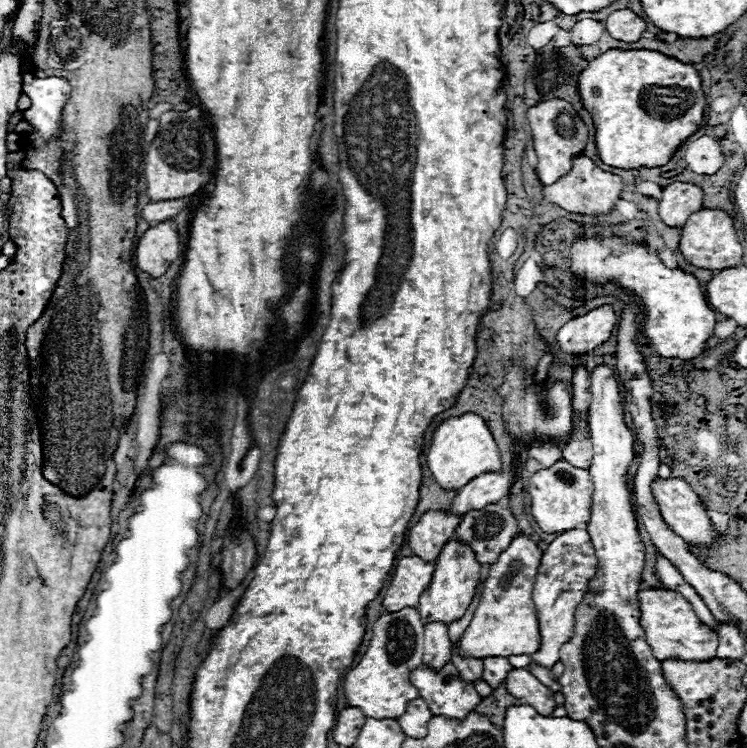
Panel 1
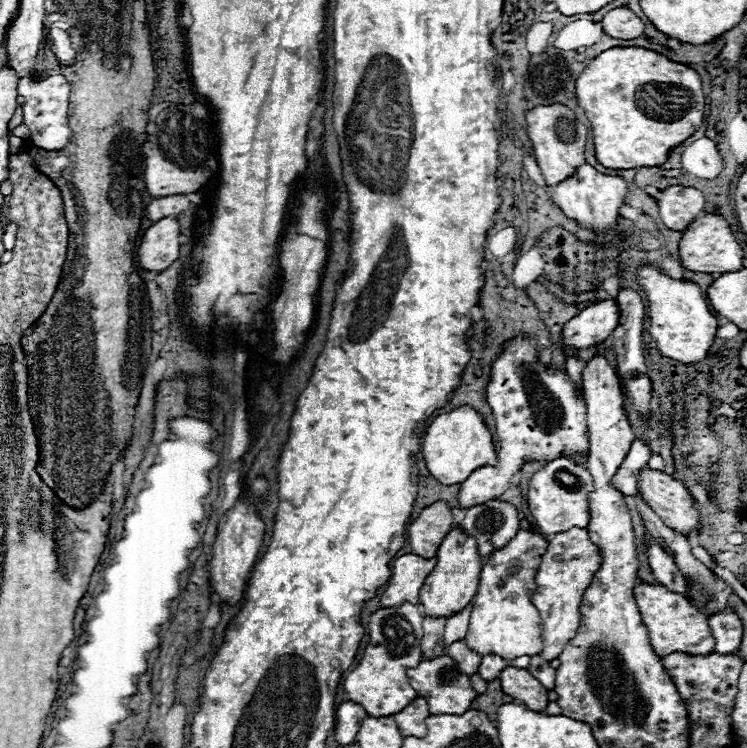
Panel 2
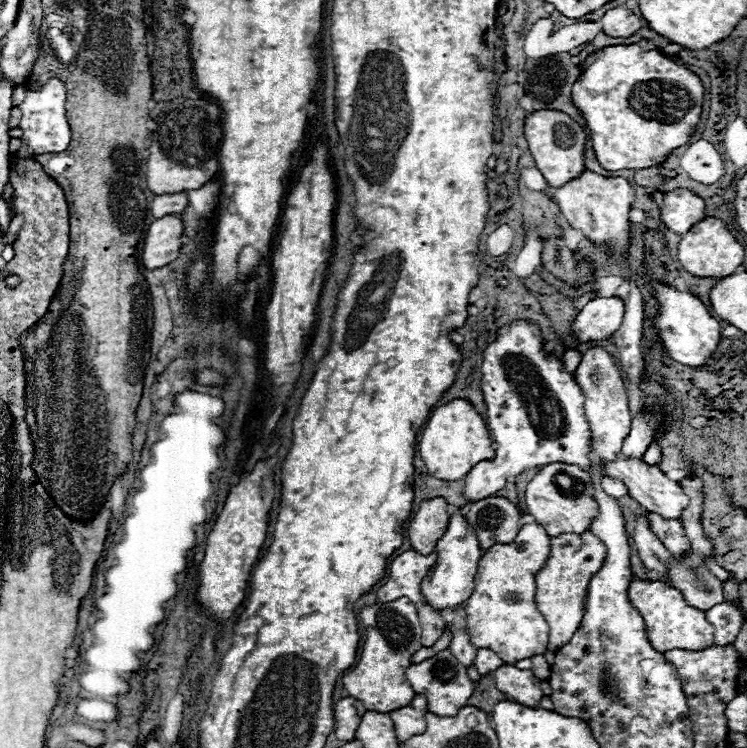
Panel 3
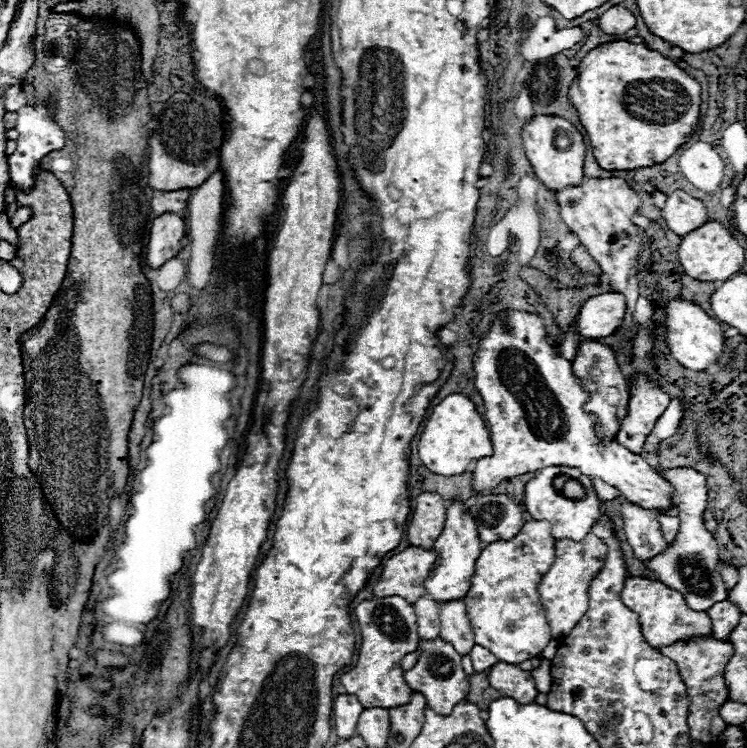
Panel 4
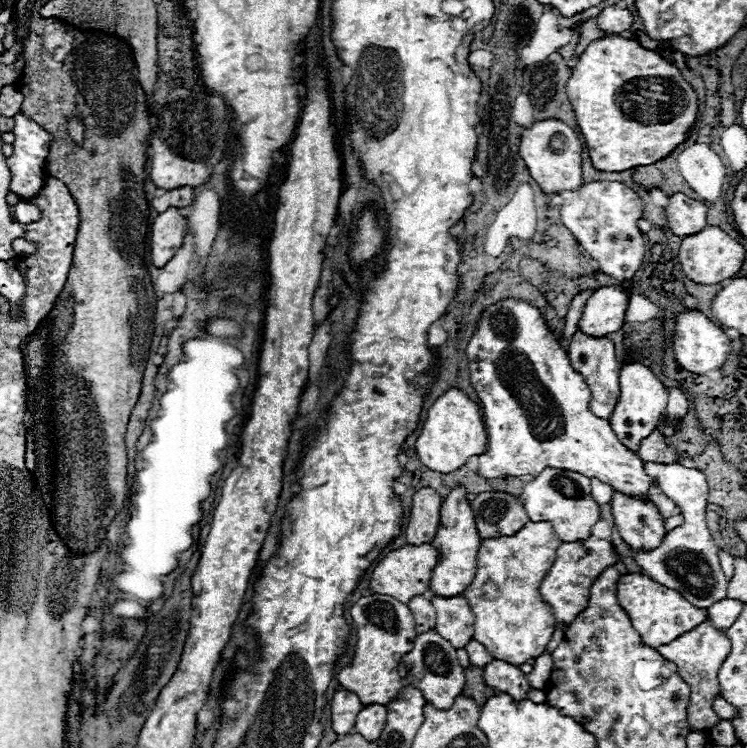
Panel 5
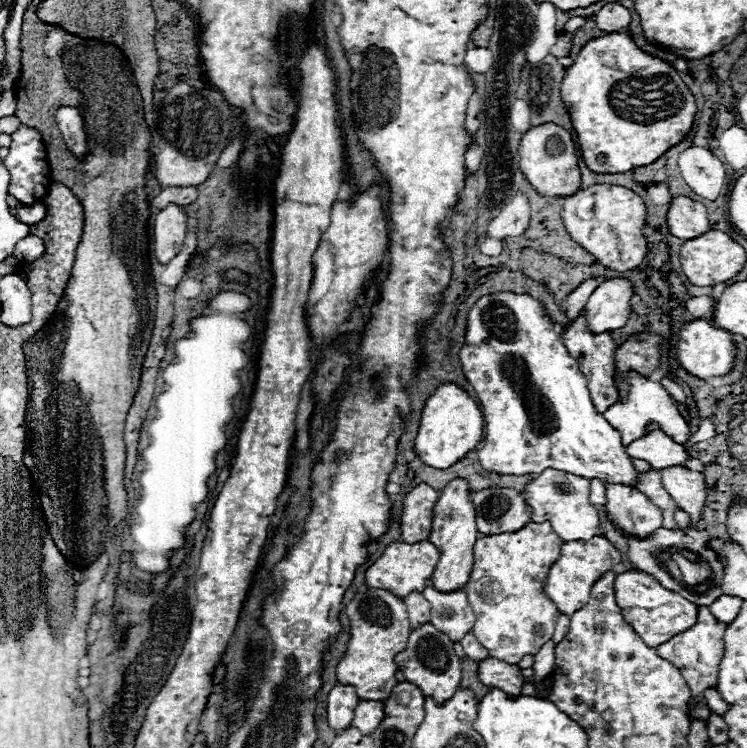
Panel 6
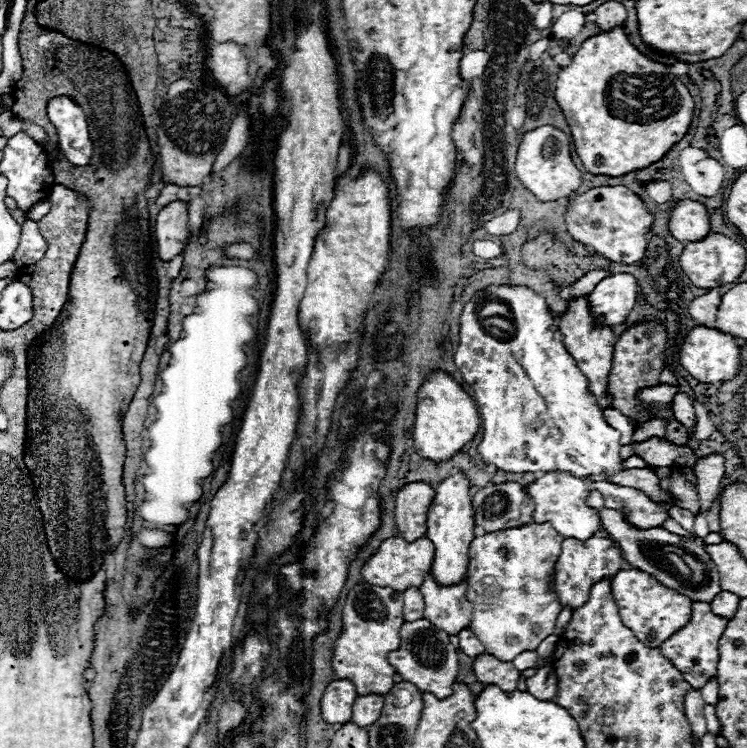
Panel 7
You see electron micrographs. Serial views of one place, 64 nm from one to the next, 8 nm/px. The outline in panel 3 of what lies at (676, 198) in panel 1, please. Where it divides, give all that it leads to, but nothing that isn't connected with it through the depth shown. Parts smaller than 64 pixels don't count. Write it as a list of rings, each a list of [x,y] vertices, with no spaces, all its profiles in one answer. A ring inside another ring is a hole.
[[[676,188],[664,194],[664,206],[660,208],[662,222],[676,234],[686,234],[694,224],[706,218],[704,200],[684,188]]]

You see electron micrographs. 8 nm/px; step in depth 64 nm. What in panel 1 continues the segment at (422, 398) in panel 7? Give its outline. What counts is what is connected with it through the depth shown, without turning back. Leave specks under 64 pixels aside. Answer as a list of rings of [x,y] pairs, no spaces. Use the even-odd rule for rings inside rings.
[[[474,412],[450,416],[436,426],[436,430],[432,432],[430,446],[426,450],[426,462],[436,482],[448,490],[462,488],[464,484],[468,484],[468,480],[482,472],[498,472],[502,468],[500,452],[490,430],[486,422]]]

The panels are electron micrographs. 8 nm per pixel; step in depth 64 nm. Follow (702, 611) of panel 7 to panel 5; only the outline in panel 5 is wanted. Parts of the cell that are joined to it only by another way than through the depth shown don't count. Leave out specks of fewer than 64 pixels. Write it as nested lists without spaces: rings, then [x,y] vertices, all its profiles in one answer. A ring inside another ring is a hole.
[[[706,618],[706,622],[698,624],[694,630],[678,636],[670,644],[658,646],[656,650],[666,660],[674,662],[678,666],[678,672],[680,672],[682,680],[686,684],[690,684],[690,690],[692,690],[692,694],[690,694],[690,706],[688,706],[688,722],[690,722],[690,728],[692,730],[710,730],[718,722],[718,716],[716,716],[716,712],[712,708],[714,696],[720,694],[718,670],[720,670],[720,664],[724,662],[724,656],[728,656],[728,652],[730,652],[730,642],[724,636],[724,632],[716,630],[712,626],[712,620]]]

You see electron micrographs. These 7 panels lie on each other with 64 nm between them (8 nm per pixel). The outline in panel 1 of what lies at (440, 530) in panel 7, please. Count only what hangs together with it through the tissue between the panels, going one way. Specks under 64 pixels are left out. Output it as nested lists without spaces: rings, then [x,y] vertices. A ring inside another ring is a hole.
[[[448,540],[440,552],[440,556],[436,558],[436,570],[432,574],[432,582],[430,586],[422,592],[420,596],[420,604],[416,606],[420,612],[420,618],[424,624],[428,622],[444,622],[450,624],[458,618],[462,618],[462,614],[466,612],[466,608],[470,606],[472,598],[476,596],[476,588],[482,580],[482,566],[476,560],[474,550],[458,540]]]

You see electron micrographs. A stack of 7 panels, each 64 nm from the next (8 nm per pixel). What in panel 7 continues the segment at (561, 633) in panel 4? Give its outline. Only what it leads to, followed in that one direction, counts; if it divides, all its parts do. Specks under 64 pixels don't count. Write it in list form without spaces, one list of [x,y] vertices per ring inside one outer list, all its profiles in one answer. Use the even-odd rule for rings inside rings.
[[[566,538],[562,542],[562,554],[556,564],[556,584],[554,590],[562,602],[562,606],[578,608],[588,600],[590,588],[604,580],[614,576],[622,568],[622,554],[616,548],[616,544],[610,538],[588,538],[588,540],[576,540],[576,538]]]

